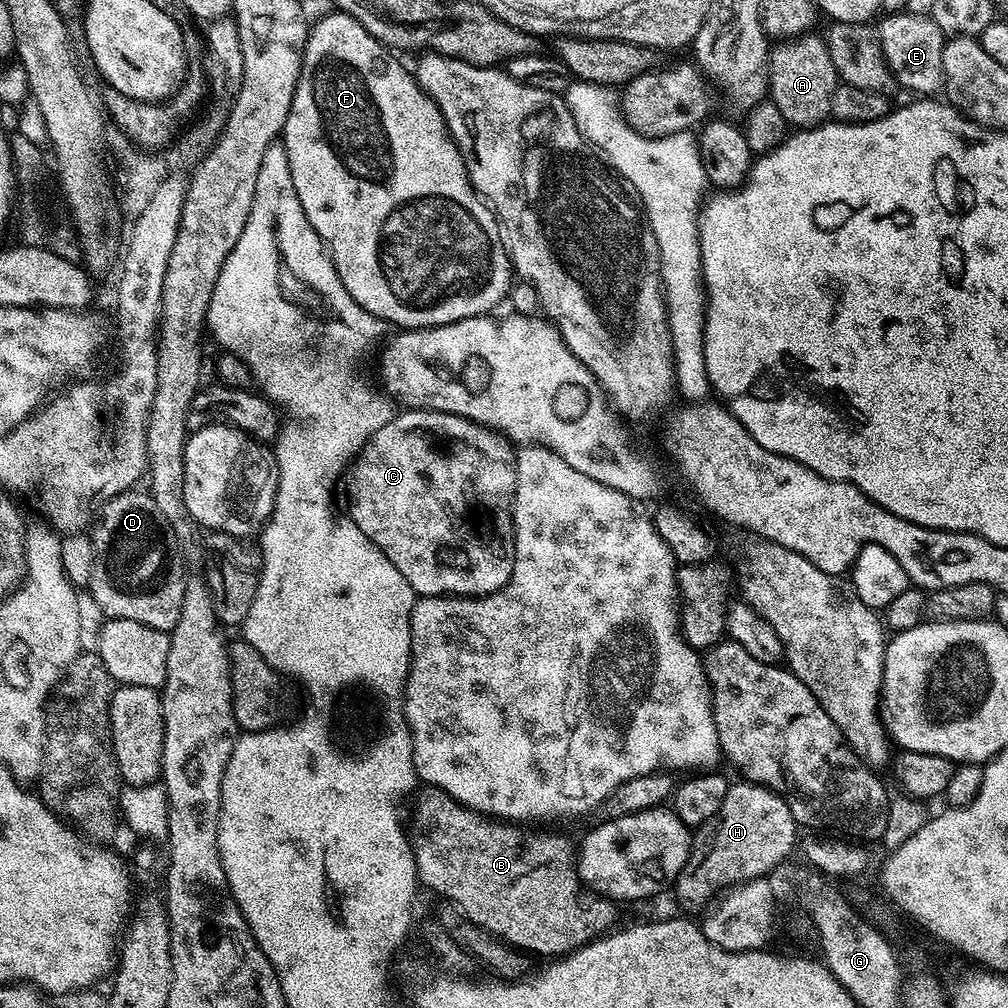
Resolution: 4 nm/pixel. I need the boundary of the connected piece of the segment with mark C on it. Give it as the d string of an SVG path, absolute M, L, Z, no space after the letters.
M404 410L401 416L400 413L393 415L392 420L386 422L386 426L382 426L382 430L378 430L368 439L364 449L361 450L351 467L347 469L347 515L352 517L352 521L356 523L358 530L362 530L362 534L366 534L366 538L370 538L374 542L374 546L378 546L378 550L382 550L382 554L386 554L386 558L390 558L390 562L394 562L394 570L398 570L398 574L402 574L402 578L406 578L406 582L410 582L412 591L416 593L417 597L488 596L491 592L496 592L499 588L505 588L508 585L508 580L512 576L512 553L508 550L505 550L505 552L483 552L480 549L479 538L474 533L468 532L468 523L479 512L489 512L496 519L497 538L508 541L513 539L514 533L510 509L512 507L512 495L516 493L516 453L517 449L507 435L494 427L488 427L478 421L467 420L458 414L430 412L427 410Z

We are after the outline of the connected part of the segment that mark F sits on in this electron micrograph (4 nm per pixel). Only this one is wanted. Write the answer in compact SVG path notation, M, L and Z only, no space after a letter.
M337 10L329 13L329 16L324 16L317 24L315 21L311 25L308 43L304 45L304 61L294 102L284 123L282 143L298 202L302 202L302 210L310 226L314 226L316 233L327 244L328 253L332 255L334 266L338 270L338 278L342 278L342 286L346 286L350 298L354 298L358 306L389 325L397 324L397 329L400 330L437 328L443 324L453 324L462 318L491 313L495 304L505 303L514 284L512 257L508 255L508 248L500 236L500 222L496 213L470 182L464 156L448 132L444 115L436 103L420 89L415 75L409 69L407 72L387 47L372 38L353 17Z

